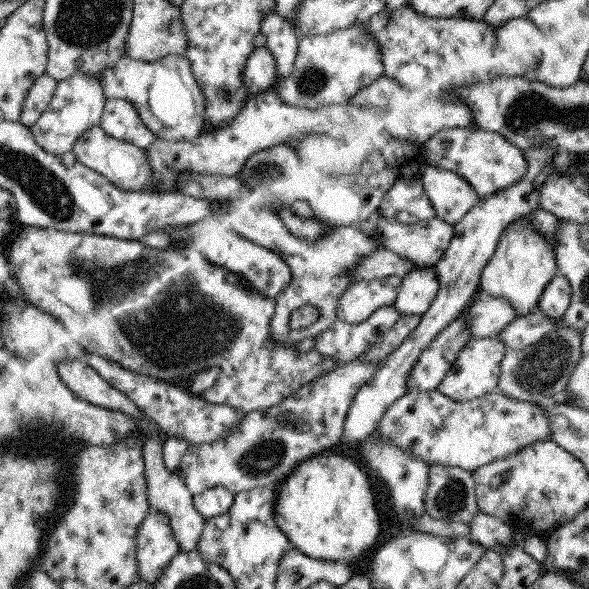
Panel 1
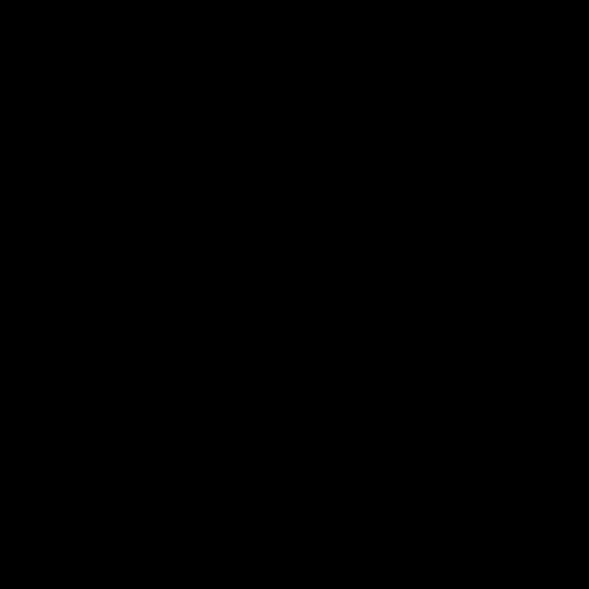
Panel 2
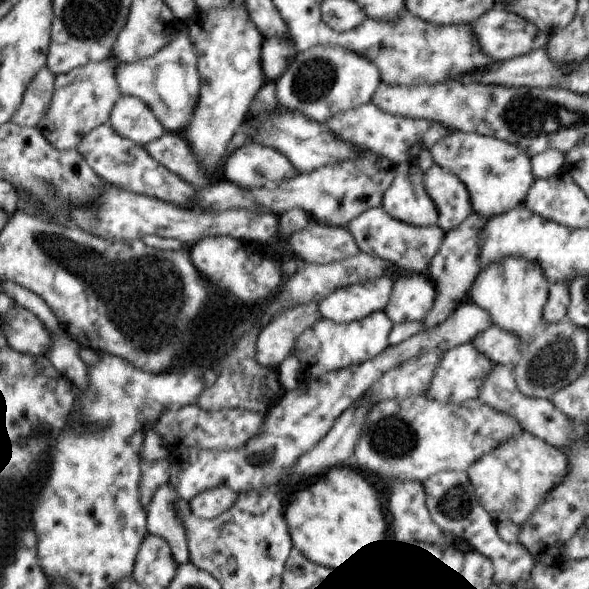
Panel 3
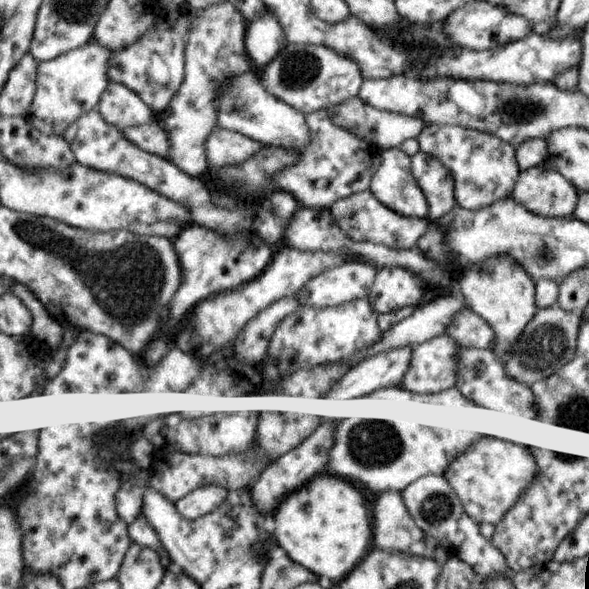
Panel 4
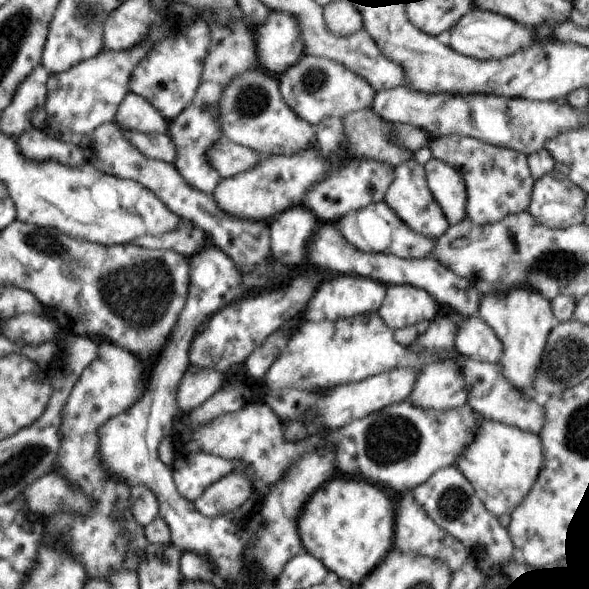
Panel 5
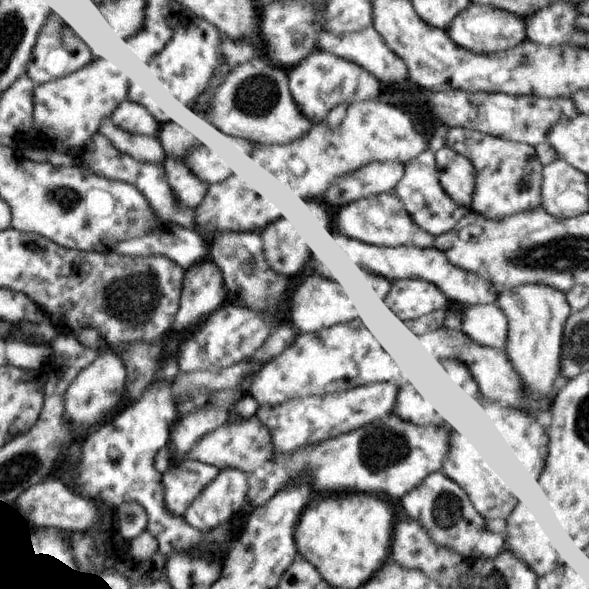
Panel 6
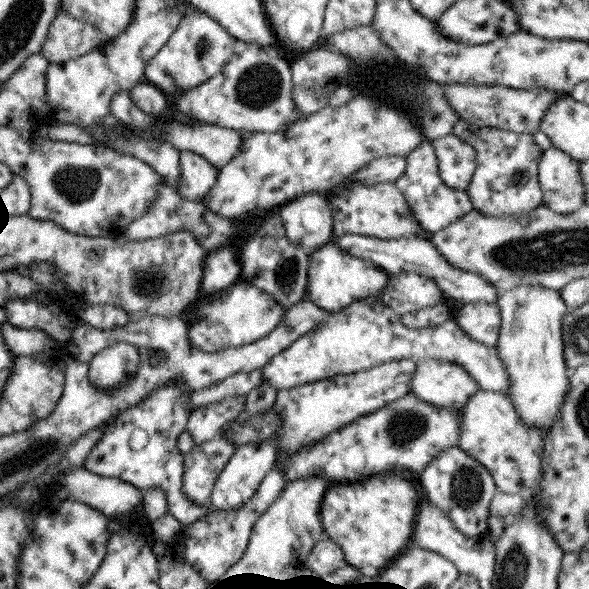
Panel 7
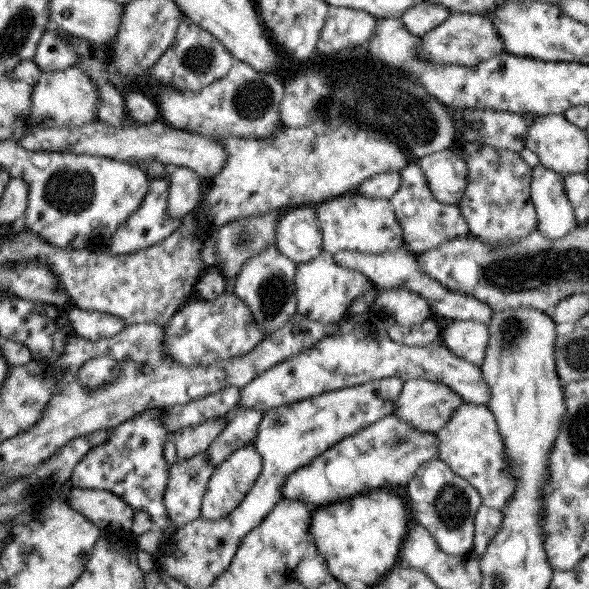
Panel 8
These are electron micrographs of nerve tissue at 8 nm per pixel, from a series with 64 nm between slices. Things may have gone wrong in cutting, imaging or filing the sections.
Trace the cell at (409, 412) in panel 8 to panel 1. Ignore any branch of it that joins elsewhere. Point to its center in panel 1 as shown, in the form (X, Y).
(475, 374)

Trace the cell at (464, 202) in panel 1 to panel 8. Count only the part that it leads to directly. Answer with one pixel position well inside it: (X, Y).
(446, 173)

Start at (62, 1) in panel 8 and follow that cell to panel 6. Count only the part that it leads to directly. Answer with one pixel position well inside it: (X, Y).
(124, 20)

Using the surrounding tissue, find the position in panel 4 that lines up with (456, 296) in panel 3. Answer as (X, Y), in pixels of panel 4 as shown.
(441, 282)

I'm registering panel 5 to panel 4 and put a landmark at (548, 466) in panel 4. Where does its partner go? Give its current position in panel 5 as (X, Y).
(566, 457)

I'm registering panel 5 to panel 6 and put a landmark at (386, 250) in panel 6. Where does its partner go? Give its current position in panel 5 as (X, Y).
(378, 258)

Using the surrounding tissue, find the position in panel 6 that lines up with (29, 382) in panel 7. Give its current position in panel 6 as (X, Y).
(11, 397)

